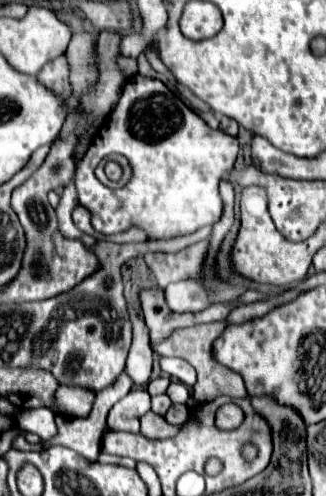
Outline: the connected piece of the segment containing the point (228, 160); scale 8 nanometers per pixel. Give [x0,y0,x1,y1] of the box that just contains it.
[76,75,238,239]

